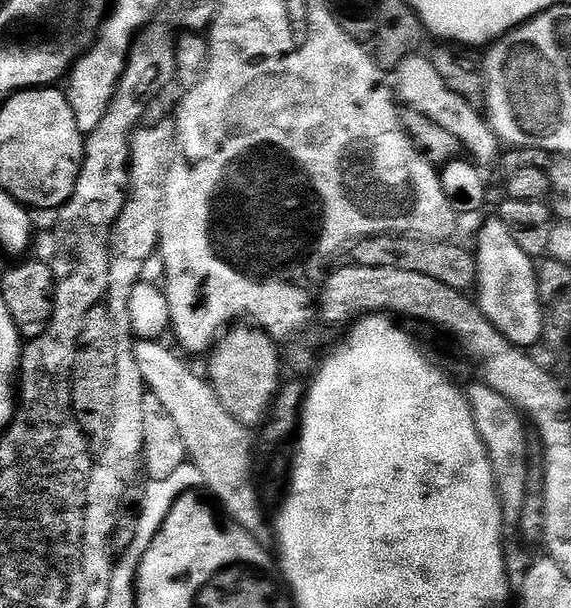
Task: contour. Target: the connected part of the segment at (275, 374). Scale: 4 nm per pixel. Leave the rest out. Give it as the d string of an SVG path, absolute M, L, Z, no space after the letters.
M239 323L228 328L210 350L211 374L209 380L215 388L217 399L237 419L237 423L248 427L262 426L271 412L271 405L281 388L279 365L281 349L269 334L251 323Z

